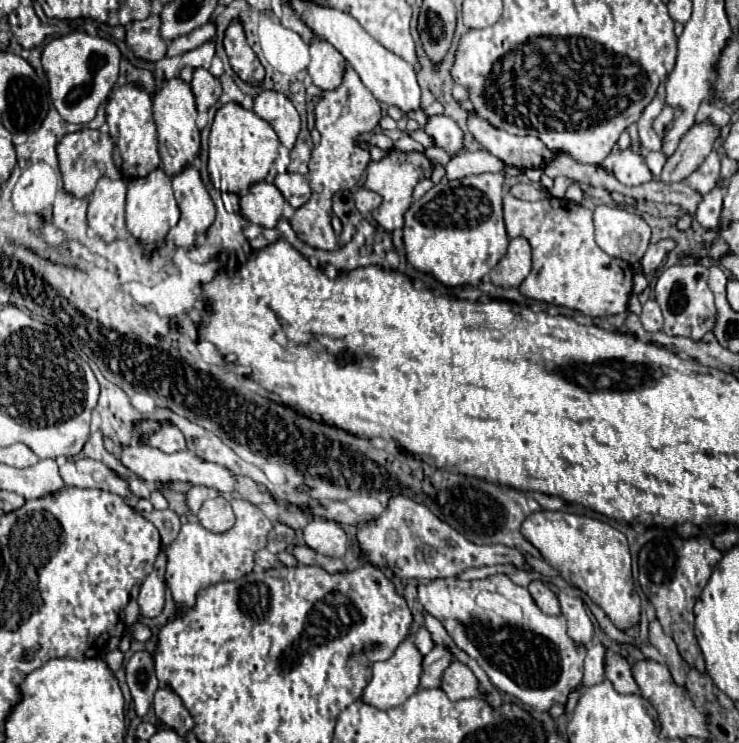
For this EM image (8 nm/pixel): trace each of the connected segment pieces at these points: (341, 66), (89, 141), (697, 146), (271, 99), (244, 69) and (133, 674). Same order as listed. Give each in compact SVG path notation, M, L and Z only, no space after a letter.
M315 40L311 44L311 62L309 62L309 74L313 78L313 84L321 90L335 90L345 74L347 60L327 44L327 40Z
M83 128L71 134L65 134L57 144L57 160L59 170L63 176L63 188L75 198L87 198L93 194L95 184L101 176L109 176L109 168L115 168L113 164L113 142L109 134L103 134L99 130Z
M711 122L693 126L687 132L687 136L683 136L683 140L679 142L679 148L667 158L661 172L661 182L673 184L673 182L683 182L687 176L691 176L709 156L717 136L719 128L713 126Z
M275 90L261 92L255 98L253 112L271 124L271 128L277 132L277 136L285 148L291 150L295 146L295 140L297 140L297 134L301 128L301 120L299 120L295 106L291 104L291 100L285 94L275 92Z
M233 22L227 28L223 44L233 72L244 82L259 86L265 78L265 69L251 47L247 45L243 26L239 22Z
M147 650L135 652L127 662L125 670L127 670L127 684L133 696L135 712L137 716L145 716L153 702L153 694L159 688L153 656Z

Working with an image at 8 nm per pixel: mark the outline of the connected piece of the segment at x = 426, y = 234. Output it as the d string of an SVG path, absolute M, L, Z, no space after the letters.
M505 166L497 174L477 174L455 182L443 178L435 184L405 212L403 242L407 262L449 288L463 284L479 286L483 276L489 274L507 252L509 236L503 224L501 204L503 180L519 174L523 174L523 170Z

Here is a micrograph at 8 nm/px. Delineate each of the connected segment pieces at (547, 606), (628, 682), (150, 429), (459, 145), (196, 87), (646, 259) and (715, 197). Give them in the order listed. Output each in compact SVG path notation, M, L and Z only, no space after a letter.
M533 580L527 586L529 594L533 596L535 604L545 612L545 614L559 614L559 600L557 596L547 588L547 584L543 584L541 580Z
M607 650L605 678L621 694L639 694L639 686L631 676L631 664L621 654L617 654L613 650Z
M141 420L135 424L135 432L137 434L153 434L157 432L163 424L169 424L169 422L157 422L157 420Z
M433 116L427 120L425 132L431 134L439 148L449 152L449 156L463 152L463 132L461 128L447 116Z
M197 68L191 80L191 92L195 96L195 104L199 112L207 112L221 96L221 82L209 74L205 68Z
M665 238L665 240L659 240L657 244L651 244L651 246L647 248L645 256L641 258L643 272L645 272L645 274L649 274L649 272L657 270L657 268L661 266L661 262L663 262L665 254L667 254L669 250L673 250L673 248L675 248L675 242L673 242L671 238Z
M715 188L703 196L703 202L697 206L697 212L695 212L695 216L703 228L713 228L719 224L721 204L723 204L721 188Z

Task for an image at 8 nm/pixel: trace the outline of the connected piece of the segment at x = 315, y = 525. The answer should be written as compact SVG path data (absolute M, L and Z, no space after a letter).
M313 518L303 530L303 538L309 548L329 558L343 558L347 550L345 532L331 520Z

